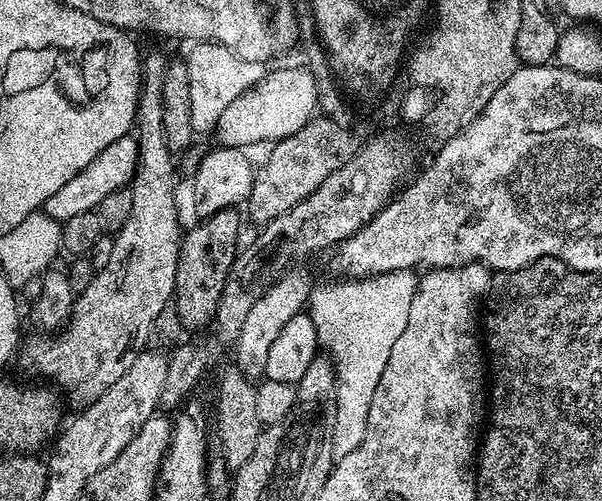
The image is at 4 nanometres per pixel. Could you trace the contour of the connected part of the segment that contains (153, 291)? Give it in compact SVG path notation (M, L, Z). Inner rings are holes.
M162 54L145 55L142 58L142 84L138 92L138 112L136 115L136 145L138 148L138 165L134 170L134 177L130 179L128 185L132 192L132 212L128 212L128 220L124 220L124 224L113 235L114 247L112 248L112 256L108 260L108 265L103 270L97 271L94 278L88 284L88 288L84 288L75 297L74 307L70 313L68 321L65 323L66 331L58 338L58 359L55 362L38 362L34 366L34 370L38 374L43 374L61 393L64 395L65 401L71 402L72 405L78 406L74 408L82 408L87 404L94 402L101 394L108 392L108 388L112 388L112 384L116 384L116 380L120 380L120 376L124 376L124 372L128 372L128 368L132 368L132 364L136 360L136 356L147 349L149 338L152 338L154 321L156 316L160 316L160 312L164 307L171 305L174 296L174 285L176 284L176 268L178 267L178 252L180 249L180 230L178 234L178 206L174 203L174 166L170 163L172 153L166 146L165 132L162 130L162 110L161 110L161 85L164 83L168 58Z

